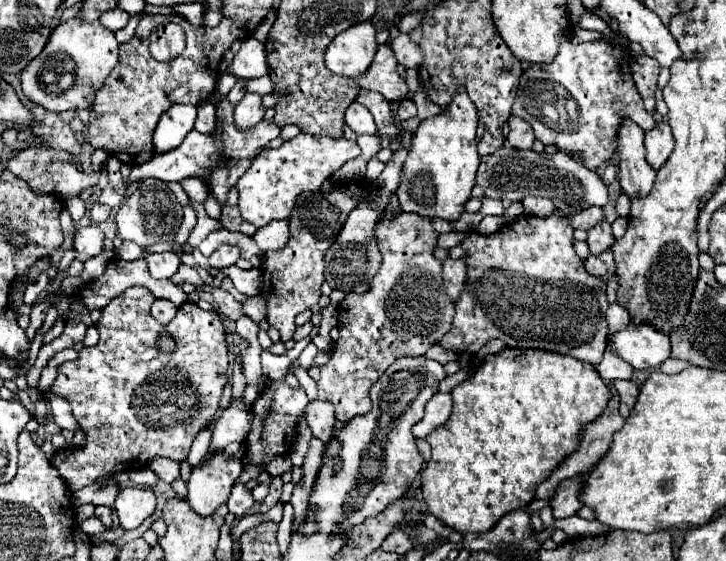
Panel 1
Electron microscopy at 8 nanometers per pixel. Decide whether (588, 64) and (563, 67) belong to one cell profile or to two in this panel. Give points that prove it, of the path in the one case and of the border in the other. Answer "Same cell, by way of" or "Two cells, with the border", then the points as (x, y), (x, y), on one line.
Same cell, by way of (582, 59)

